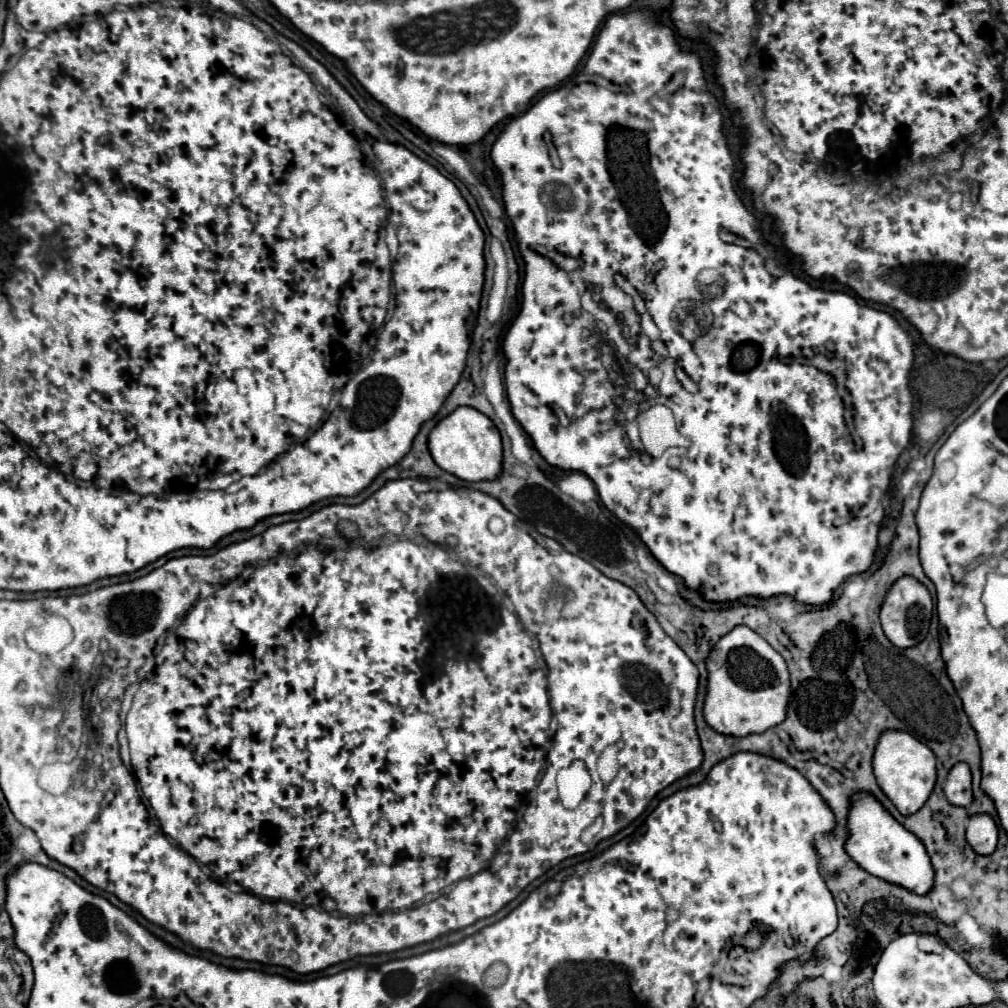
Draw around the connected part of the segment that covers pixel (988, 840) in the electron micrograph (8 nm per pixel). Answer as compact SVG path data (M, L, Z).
M973 814L967 824L967 842L977 854L991 854L997 846L997 824L989 814Z

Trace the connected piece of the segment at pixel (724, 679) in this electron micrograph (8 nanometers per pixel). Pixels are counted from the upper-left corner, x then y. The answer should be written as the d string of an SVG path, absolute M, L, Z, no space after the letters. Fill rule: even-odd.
M735 626L711 648L705 666L707 694L703 718L713 730L731 736L749 736L785 720L789 702L787 664L757 632L747 626Z

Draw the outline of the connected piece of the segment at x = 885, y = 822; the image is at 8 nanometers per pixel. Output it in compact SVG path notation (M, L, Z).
M855 796L855 800L851 800L851 812L847 812L847 832L851 832L851 836L847 838L845 850L863 870L867 870L869 874L879 876L887 882L909 888L915 894L925 894L925 892L931 890L931 886L933 886L933 868L931 868L931 860L929 860L921 840L915 834L911 834L909 830L905 830L883 808L883 804L879 804L879 800L875 800L875 796Z

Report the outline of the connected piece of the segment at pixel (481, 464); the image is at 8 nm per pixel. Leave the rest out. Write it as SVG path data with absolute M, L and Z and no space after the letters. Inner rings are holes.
M461 406L453 410L447 418L443 418L429 434L429 452L433 460L445 472L465 480L465 482L479 482L479 480L495 480L499 476L499 464L503 464L503 448L501 436L495 424L481 412L469 406Z

